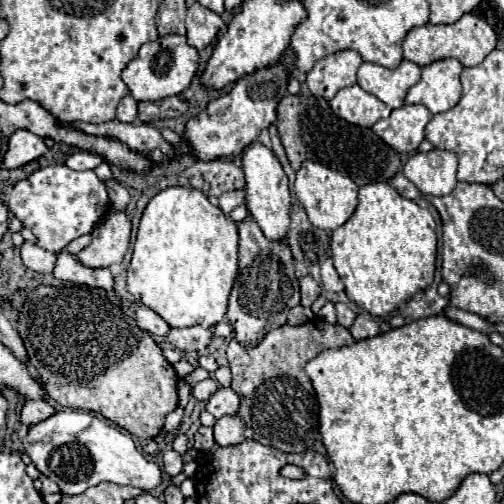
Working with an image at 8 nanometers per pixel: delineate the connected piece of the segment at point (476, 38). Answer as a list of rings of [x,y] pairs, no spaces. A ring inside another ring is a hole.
[[[468,13],[468,15],[462,15],[452,25],[426,23],[422,27],[414,27],[406,35],[402,49],[404,49],[404,59],[414,61],[420,67],[430,65],[438,59],[446,59],[446,57],[456,57],[464,67],[474,67],[486,59],[486,55],[496,47],[496,44],[494,29],[484,19]]]

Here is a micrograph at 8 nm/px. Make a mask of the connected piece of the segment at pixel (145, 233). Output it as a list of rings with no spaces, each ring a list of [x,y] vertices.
[[[168,187],[146,205],[134,253],[128,267],[128,291],[146,307],[156,311],[170,327],[214,327],[226,315],[230,289],[238,277],[238,227],[212,205],[204,193],[186,187]]]

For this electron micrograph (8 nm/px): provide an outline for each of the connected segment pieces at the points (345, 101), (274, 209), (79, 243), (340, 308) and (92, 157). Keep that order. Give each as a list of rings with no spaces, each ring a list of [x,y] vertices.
[[[360,85],[340,89],[330,101],[330,107],[340,119],[360,127],[372,127],[378,119],[386,119],[390,115],[390,109]]]
[[[252,143],[244,149],[244,173],[246,173],[246,207],[252,219],[258,223],[262,233],[270,241],[284,241],[288,227],[290,227],[290,191],[288,191],[288,177],[278,163],[272,149],[264,147],[262,143]]]
[[[88,233],[88,235],[82,235],[80,239],[74,239],[72,243],[68,243],[68,247],[64,249],[64,251],[68,251],[68,253],[72,253],[72,255],[76,255],[76,253],[80,253],[86,245],[90,245],[90,241],[92,241],[92,233]]]
[[[336,303],[336,315],[338,315],[338,323],[344,327],[350,327],[356,319],[356,313],[346,303]]]
[[[80,151],[80,153],[74,153],[66,159],[66,165],[70,169],[76,169],[76,171],[84,171],[84,169],[96,169],[104,159],[96,153],[90,153],[90,151]]]

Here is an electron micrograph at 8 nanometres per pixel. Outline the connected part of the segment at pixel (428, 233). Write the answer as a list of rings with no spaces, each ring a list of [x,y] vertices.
[[[370,183],[358,191],[354,215],[330,239],[334,267],[350,301],[376,317],[390,315],[416,291],[432,285],[436,265],[436,223],[428,209],[404,199],[390,183]]]

